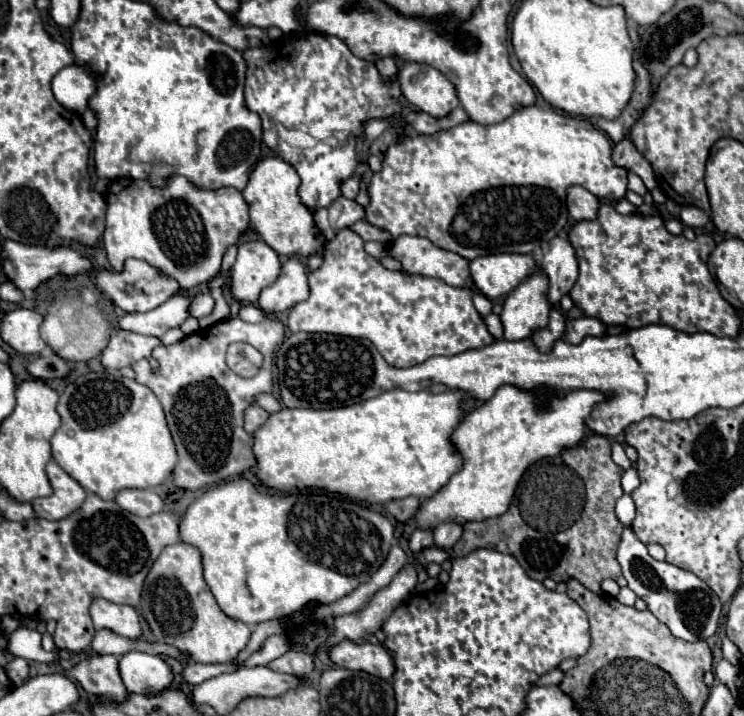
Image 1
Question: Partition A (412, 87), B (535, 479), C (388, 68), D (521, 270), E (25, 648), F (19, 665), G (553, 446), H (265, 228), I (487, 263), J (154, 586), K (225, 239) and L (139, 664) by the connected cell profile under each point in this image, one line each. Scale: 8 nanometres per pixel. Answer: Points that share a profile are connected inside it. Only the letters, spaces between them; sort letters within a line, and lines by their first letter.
A
B
C
D I
E
F
G
H
J
K
L

